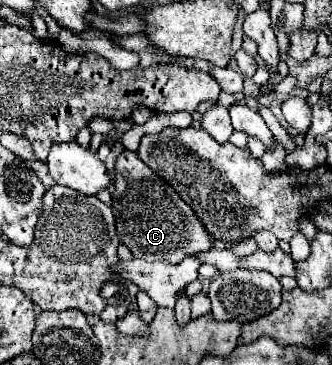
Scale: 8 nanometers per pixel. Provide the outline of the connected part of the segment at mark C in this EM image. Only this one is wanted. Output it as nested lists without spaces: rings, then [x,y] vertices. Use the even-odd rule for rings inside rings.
[[[123,149],[115,161],[113,209],[117,215],[117,235],[137,259],[181,263],[187,255],[213,247],[211,237],[205,233],[193,209],[169,187],[167,181],[139,159],[137,151]]]

